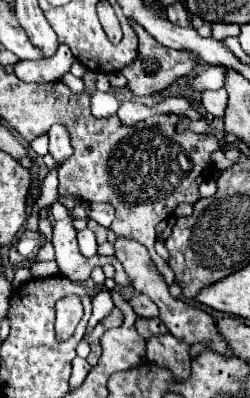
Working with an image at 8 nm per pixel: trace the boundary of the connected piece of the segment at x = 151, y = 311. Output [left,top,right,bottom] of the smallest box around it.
[129,295,159,319]

